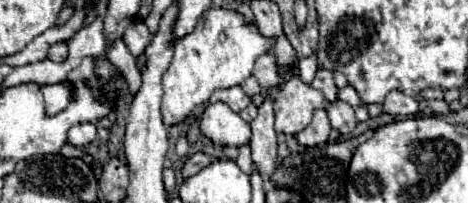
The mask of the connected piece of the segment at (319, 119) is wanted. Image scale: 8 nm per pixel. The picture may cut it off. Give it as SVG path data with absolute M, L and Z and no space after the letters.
M315 110L311 124L303 132L299 132L295 138L303 146L323 146L329 138L329 132L331 132L331 124L329 124L327 112Z

